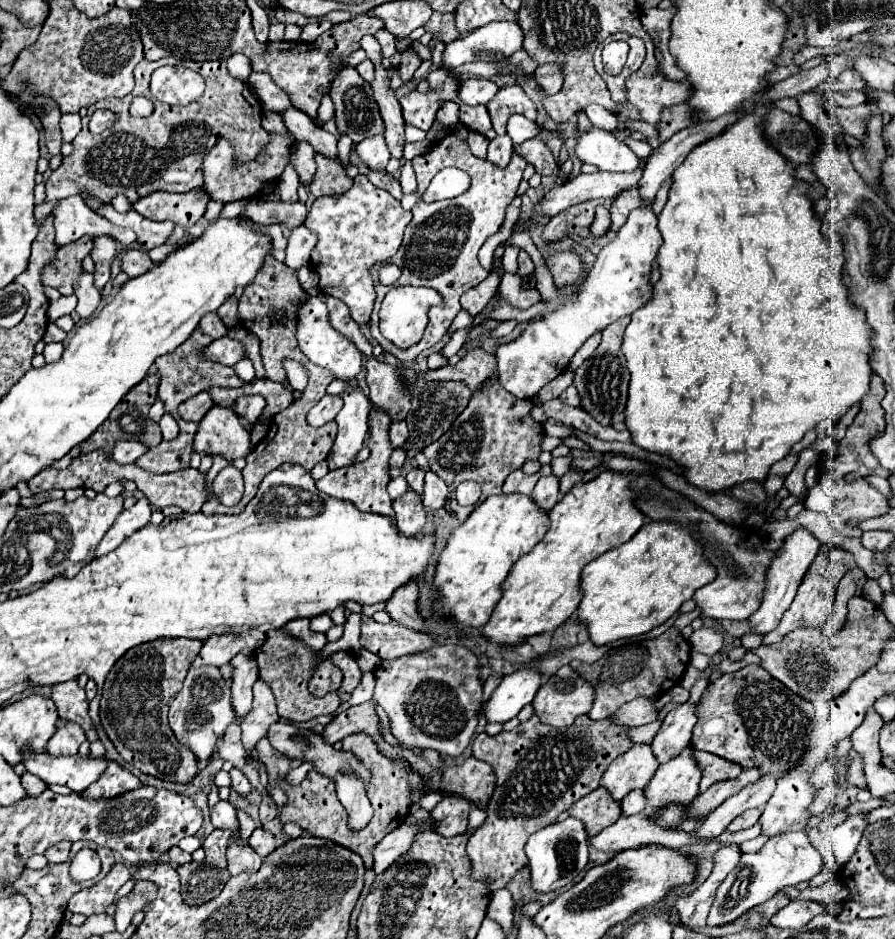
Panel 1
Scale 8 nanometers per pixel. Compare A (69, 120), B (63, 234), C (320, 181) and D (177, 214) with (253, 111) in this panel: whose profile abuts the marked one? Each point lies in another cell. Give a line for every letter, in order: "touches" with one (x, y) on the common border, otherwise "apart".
A: touches (79, 131)
B: touches (71, 195)
C: apart
D: touches (167, 192)

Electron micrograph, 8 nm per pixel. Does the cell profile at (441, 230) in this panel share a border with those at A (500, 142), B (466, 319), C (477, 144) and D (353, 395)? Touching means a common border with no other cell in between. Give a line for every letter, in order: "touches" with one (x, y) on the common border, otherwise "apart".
A: touches (497, 164)
B: touches (452, 320)
C: touches (472, 153)
D: apart

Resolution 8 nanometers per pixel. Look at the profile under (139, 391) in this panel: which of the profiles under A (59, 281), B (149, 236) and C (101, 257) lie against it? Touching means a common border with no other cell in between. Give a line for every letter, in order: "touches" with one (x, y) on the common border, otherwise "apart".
A: apart
B: apart
C: apart

